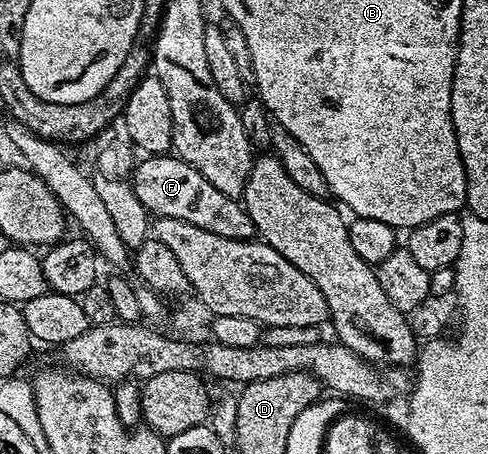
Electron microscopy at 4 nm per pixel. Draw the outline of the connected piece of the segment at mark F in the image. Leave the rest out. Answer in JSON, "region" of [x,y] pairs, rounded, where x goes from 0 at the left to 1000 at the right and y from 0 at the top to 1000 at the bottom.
{"region":[[[357,339],[301,341],[275,361],[273,377],[277,425],[289,452],[311,476],[383,482],[387,496],[404,496],[404,504],[428,504],[428,513],[445,513],[445,522],[525,524],[518,478],[510,478],[496,445],[428,407],[428,399],[420,399],[420,390],[412,390],[412,381],[395,372],[395,363],[387,363]]]}

